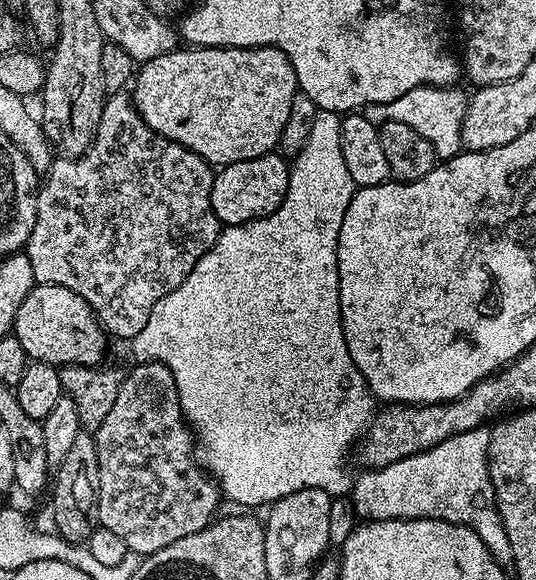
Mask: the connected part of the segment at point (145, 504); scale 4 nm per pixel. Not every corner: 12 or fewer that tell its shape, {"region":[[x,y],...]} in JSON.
{"region":[[127,369],[94,429],[98,524],[145,557],[211,524],[174,374]]}

